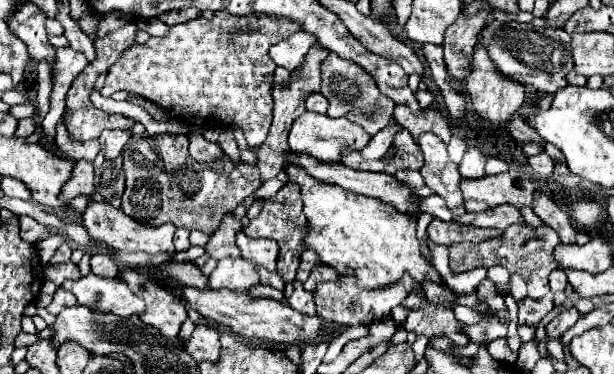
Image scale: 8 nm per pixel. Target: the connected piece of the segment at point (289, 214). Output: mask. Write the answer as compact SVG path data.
M288 182L276 196L264 200L260 214L248 222L248 226L244 228L244 234L248 234L248 236L270 236L272 240L276 240L280 246L278 274L282 274L284 278L294 278L298 264L300 264L300 256L306 250L306 244L304 244L306 230L308 230L308 220L302 212L300 188L292 182Z

